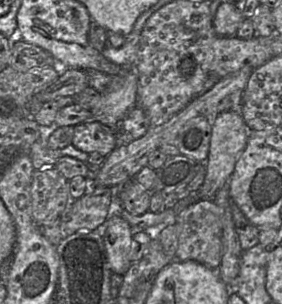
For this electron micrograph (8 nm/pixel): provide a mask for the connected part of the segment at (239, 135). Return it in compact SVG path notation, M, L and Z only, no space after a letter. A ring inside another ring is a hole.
M225 111L217 116L212 125L210 148L206 160L207 172L204 182L196 192L190 192L186 198L177 201L172 208L175 217L188 206L200 200L213 200L216 192L229 182L234 171L235 164L246 147L250 131L251 130L248 129L241 113L239 112Z

